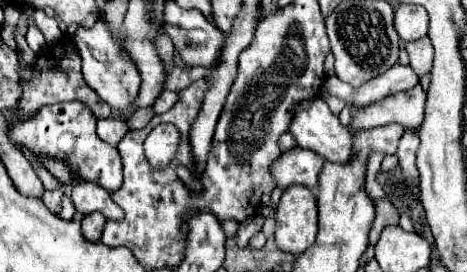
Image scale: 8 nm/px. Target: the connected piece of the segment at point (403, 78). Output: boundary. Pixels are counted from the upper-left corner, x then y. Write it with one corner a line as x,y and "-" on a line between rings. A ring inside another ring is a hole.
396,64
390,70
386,70
384,74
372,78
370,82
366,82
364,86
360,86
358,90
354,90
354,86
340,82
336,76
328,78
326,82
326,92
338,98
344,98
348,102
350,108
354,106
368,106
370,102
382,100
390,94
402,92
402,90
410,90
412,86
418,84
418,74
414,74
414,70
410,66
402,66

